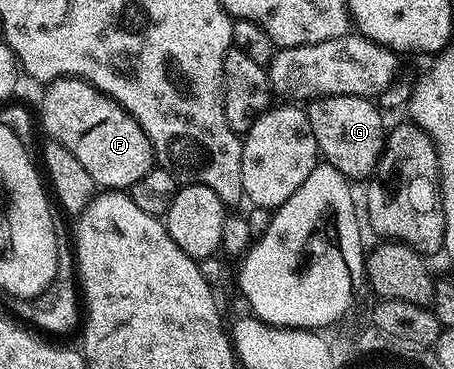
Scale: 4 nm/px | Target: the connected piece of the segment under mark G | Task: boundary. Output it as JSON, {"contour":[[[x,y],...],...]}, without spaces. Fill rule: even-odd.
{"contour":[[[327,95],[325,99],[311,100],[306,107],[317,152],[323,162],[338,169],[350,181],[367,180],[384,152],[386,126],[379,109],[372,103],[375,102],[371,98],[362,95]]]}

